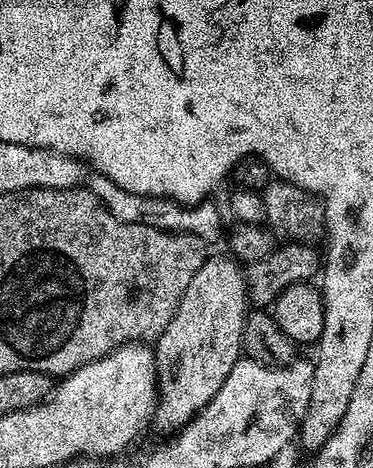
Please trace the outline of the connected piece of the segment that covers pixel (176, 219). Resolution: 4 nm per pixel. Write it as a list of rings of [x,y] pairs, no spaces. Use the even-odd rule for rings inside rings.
[[[93,172],[87,178],[86,187],[91,193],[98,195],[98,199],[102,199],[102,203],[120,221],[154,225],[158,229],[171,229],[173,233],[192,233],[202,238],[205,243],[212,243],[219,237],[221,240],[220,213],[211,205],[211,200],[205,199],[198,205],[181,205],[179,201],[171,201],[168,197],[134,195],[134,191],[126,191],[126,187],[118,187],[118,183],[98,172]]]

